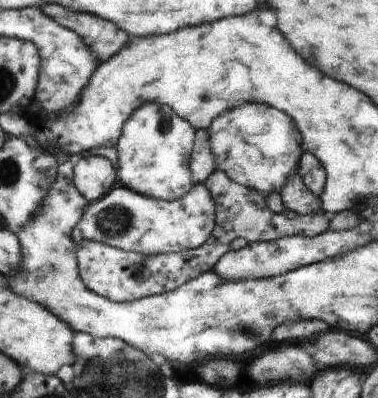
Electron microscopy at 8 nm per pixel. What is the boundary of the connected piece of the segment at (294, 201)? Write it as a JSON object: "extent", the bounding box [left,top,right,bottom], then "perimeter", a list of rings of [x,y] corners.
{"extent":[279,174,324,216],"perimeter":[[[298,174],[289,179],[279,193],[288,214],[312,216],[324,210],[320,198],[306,188],[305,181]]]}

